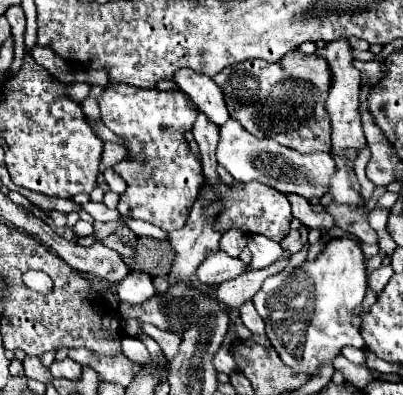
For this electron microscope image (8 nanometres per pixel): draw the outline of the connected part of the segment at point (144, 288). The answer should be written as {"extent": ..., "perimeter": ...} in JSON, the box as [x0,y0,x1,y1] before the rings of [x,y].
{"extent":[118,271,156,303],"perimeter":[[[130,271],[120,283],[118,283],[118,299],[128,303],[144,303],[154,295],[156,289],[152,285],[152,277],[144,271]]]}

